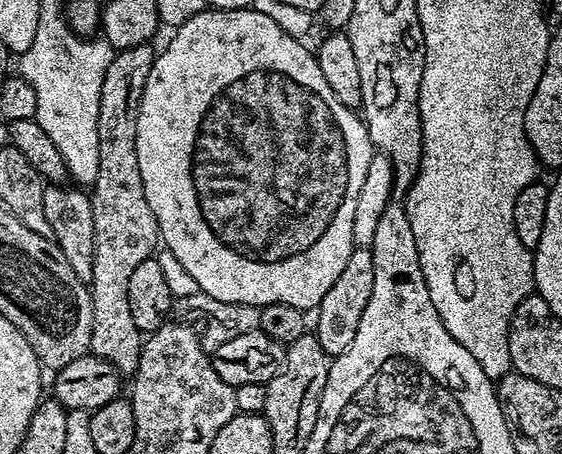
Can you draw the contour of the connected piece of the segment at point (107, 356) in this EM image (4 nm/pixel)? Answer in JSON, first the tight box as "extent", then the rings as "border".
{"extent":[87,44,159,375],"border":[[[147,44],[114,52],[106,75],[103,76],[102,93],[99,95],[99,175],[91,186],[91,200],[95,215],[95,263],[93,280],[87,285],[93,308],[89,353],[111,363],[111,367],[115,367],[122,375],[136,373],[143,344],[142,331],[139,327],[135,327],[135,318],[131,315],[131,303],[127,299],[127,283],[131,283],[131,274],[135,272],[135,267],[139,267],[139,263],[154,256],[153,248],[159,245],[157,220],[151,211],[151,203],[147,203],[147,195],[143,191],[143,175],[139,175],[139,155],[135,147],[143,87],[147,83],[147,75],[151,71],[155,56],[153,48],[152,44]]]}

